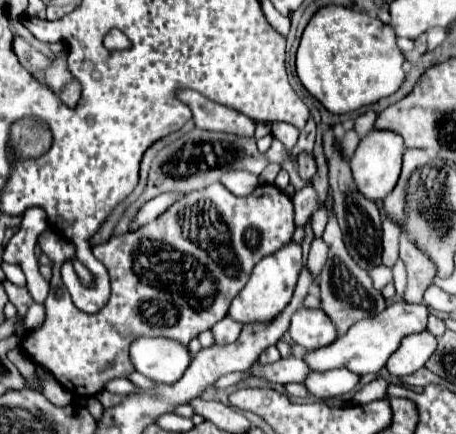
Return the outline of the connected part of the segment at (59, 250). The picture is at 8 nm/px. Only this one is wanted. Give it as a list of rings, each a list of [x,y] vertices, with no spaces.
[[[210,184],[204,190],[196,190],[182,196],[156,222],[120,236],[112,236],[110,240],[92,248],[94,256],[110,272],[112,296],[110,302],[100,312],[86,314],[74,306],[70,292],[66,290],[60,278],[60,266],[66,258],[74,256],[76,246],[64,236],[58,236],[58,232],[46,230],[38,238],[42,252],[52,260],[54,272],[50,280],[50,296],[44,302],[46,320],[40,328],[26,332],[20,346],[34,364],[44,366],[74,396],[80,398],[94,396],[102,392],[110,380],[134,372],[128,348],[136,338],[162,336],[186,346],[202,330],[210,330],[216,322],[220,322],[226,316],[232,298],[248,282],[252,268],[258,264],[258,260],[290,244],[292,234],[294,206],[292,200],[280,188],[272,184],[260,184],[250,196],[238,198],[232,192],[228,192],[222,184]]]

